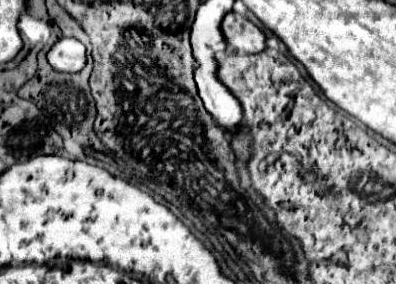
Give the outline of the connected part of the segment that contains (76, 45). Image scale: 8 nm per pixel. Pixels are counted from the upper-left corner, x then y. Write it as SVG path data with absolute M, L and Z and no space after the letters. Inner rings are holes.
M62 38L50 48L48 62L58 72L80 72L86 64L84 44L76 38Z

